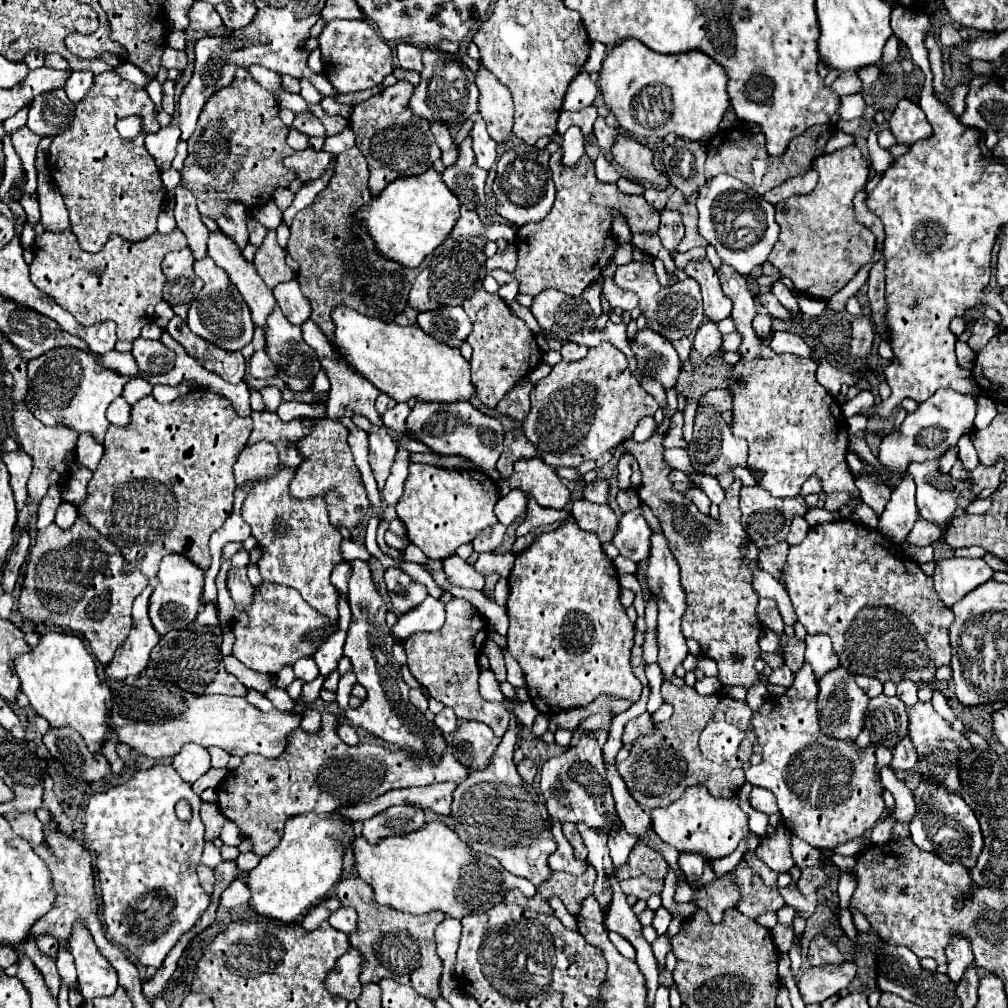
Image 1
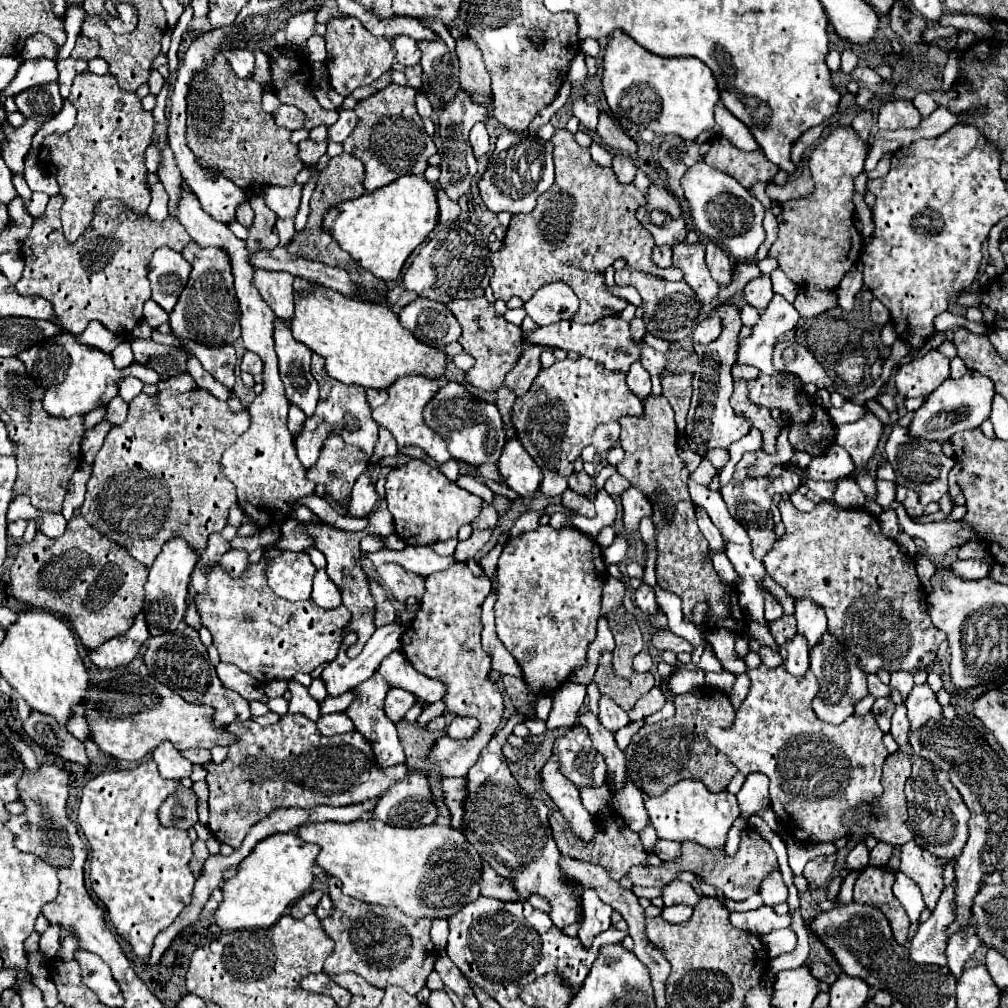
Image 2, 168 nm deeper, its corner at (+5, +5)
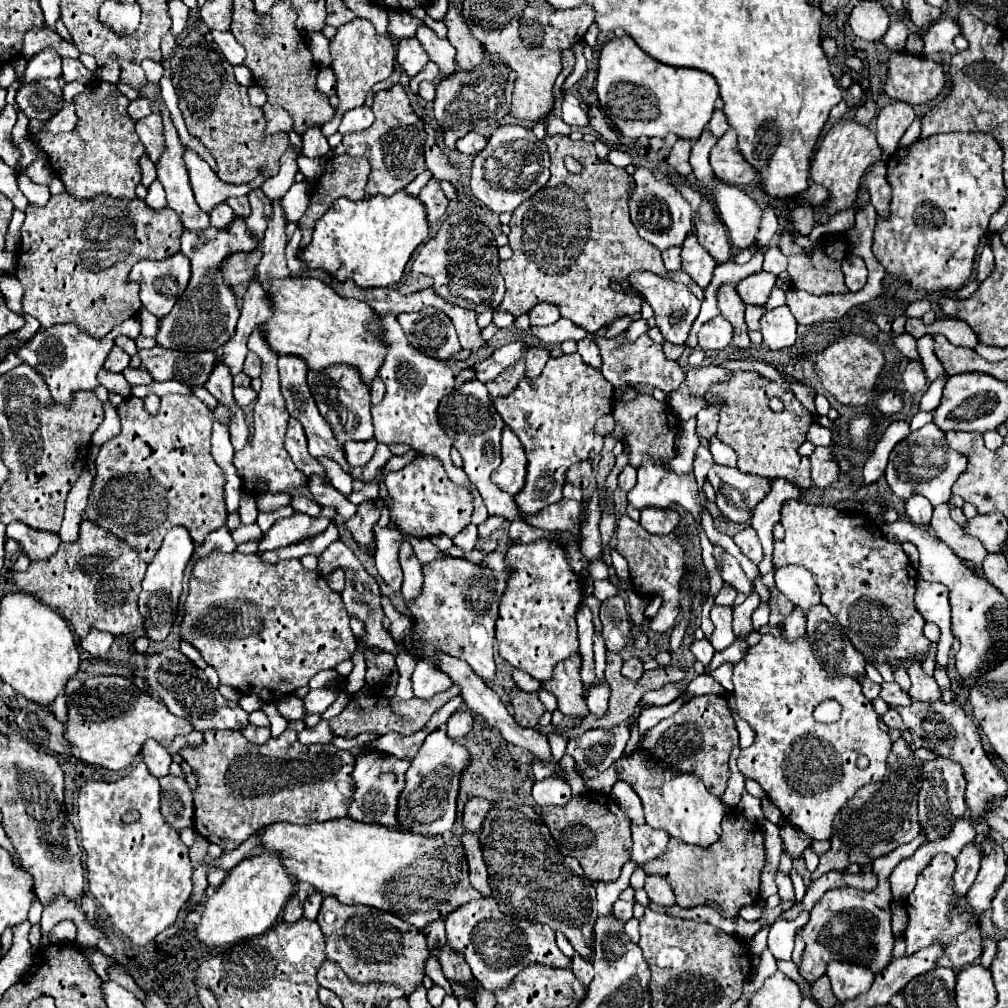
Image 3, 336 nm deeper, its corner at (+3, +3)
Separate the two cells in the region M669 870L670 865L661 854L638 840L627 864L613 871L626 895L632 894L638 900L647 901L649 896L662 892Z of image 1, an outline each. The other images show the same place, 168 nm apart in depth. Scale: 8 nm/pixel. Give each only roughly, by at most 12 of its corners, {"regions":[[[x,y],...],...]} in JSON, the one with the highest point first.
{"regions":[[[638,840],[618,881],[643,875],[665,881],[670,865]],[[643,875],[620,881],[626,895],[647,901],[662,892],[664,881]]]}

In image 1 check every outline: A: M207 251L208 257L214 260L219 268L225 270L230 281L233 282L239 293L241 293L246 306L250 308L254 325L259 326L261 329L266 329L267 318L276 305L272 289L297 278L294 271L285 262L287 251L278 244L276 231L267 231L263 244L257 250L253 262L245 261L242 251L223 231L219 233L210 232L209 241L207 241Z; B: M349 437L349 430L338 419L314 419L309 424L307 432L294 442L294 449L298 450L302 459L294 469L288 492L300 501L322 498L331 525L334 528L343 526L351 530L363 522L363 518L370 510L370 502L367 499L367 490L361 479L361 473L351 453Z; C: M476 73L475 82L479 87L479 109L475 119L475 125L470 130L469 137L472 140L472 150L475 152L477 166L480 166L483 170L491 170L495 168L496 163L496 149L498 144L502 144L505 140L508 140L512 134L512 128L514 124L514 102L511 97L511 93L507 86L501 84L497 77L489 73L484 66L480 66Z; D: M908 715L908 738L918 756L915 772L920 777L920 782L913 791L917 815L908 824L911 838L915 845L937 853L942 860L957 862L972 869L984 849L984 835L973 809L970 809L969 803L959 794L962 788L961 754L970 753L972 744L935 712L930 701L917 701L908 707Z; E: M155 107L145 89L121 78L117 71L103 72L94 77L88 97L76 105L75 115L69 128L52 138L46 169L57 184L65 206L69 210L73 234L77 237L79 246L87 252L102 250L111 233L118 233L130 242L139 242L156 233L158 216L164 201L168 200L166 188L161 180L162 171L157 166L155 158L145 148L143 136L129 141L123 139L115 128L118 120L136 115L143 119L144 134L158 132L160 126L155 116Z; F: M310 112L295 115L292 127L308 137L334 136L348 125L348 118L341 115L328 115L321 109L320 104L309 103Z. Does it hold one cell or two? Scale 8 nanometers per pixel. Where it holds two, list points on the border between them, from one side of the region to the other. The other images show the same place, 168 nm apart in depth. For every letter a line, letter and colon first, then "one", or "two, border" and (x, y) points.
A: two, border (252, 262), (261, 280), (271, 289)
B: one
C: two, border (479, 118), (486, 123), (486, 130), (498, 143)
D: two, border (920, 777), (925, 778), (932, 784), (939, 785), (950, 793), (958, 794)
E: one
F: two, border (310, 112), (322, 123), (327, 135)

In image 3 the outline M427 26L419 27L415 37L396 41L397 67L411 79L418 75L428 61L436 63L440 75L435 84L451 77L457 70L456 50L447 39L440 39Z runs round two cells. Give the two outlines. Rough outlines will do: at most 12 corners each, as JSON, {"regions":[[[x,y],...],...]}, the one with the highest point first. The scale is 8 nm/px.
{"regions":[[[427,26],[416,30],[429,61],[440,75],[435,84],[457,70],[456,50]],[[415,37],[396,41],[397,67],[411,79],[429,61]]]}

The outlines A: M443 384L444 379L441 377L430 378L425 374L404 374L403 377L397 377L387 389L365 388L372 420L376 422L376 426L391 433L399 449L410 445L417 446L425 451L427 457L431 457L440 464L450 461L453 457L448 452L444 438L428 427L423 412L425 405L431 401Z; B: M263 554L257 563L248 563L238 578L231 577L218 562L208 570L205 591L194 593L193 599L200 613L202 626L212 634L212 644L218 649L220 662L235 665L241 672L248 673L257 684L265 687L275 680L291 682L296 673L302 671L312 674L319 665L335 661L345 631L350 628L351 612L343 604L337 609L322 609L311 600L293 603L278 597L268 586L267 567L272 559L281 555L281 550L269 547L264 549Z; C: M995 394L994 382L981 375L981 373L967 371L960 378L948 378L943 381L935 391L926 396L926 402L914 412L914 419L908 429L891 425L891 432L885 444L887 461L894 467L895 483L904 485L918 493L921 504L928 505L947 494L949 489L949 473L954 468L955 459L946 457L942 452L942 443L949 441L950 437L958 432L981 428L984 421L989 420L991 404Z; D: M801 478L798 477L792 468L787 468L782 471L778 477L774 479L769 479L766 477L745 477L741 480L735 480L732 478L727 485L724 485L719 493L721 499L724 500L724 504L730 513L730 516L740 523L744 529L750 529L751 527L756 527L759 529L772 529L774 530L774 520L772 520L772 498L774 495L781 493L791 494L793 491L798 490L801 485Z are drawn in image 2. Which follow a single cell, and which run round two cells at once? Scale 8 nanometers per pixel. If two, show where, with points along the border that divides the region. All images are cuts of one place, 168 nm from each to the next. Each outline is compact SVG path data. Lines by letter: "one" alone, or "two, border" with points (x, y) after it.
A: two, border (387, 389), (385, 401), (371, 408)
B: one
C: two, border (906, 430), (913, 436), (922, 436), (928, 440), (935, 440), (941, 443)
D: one

